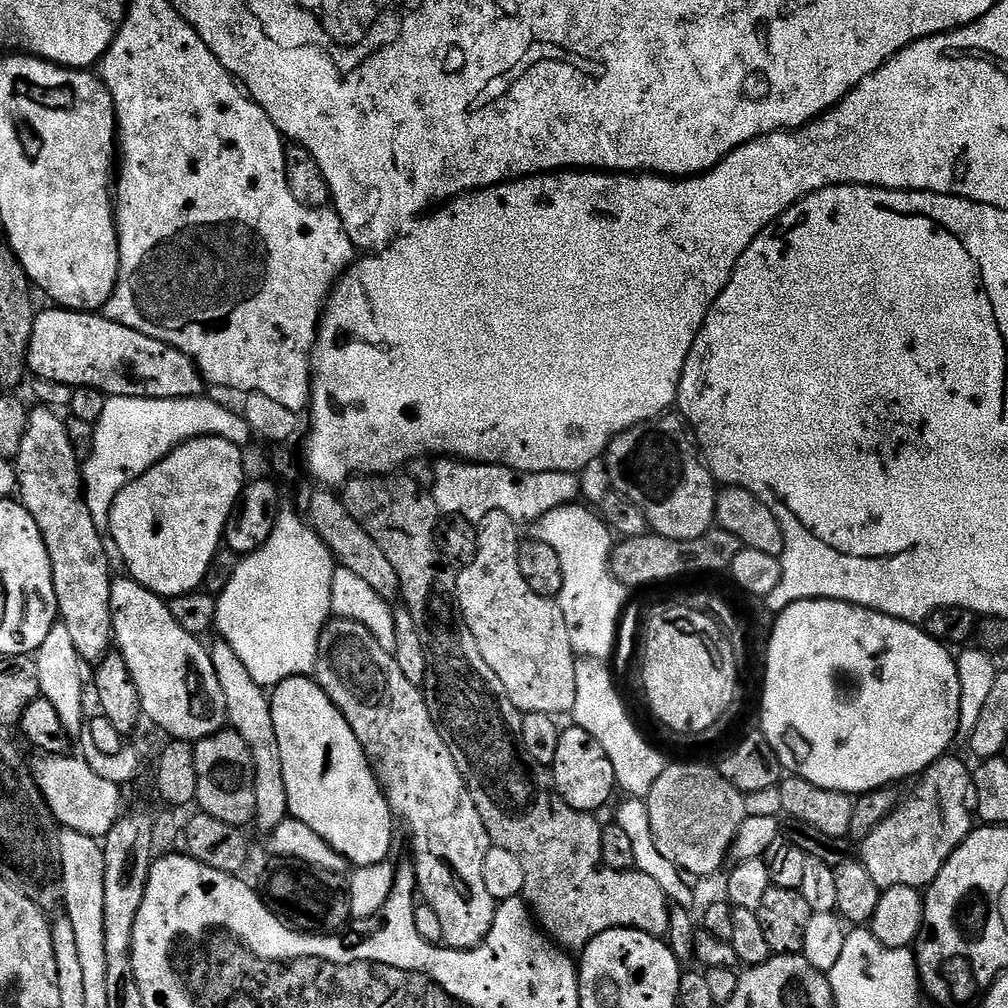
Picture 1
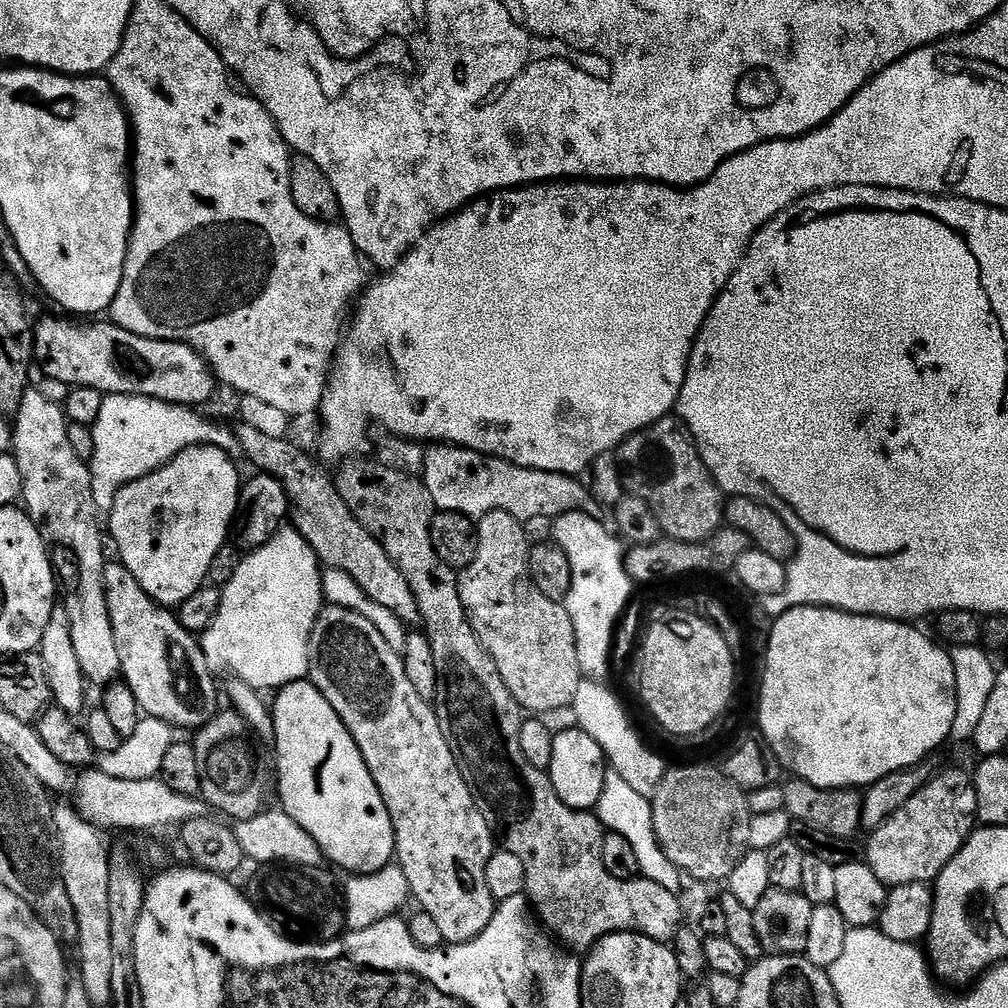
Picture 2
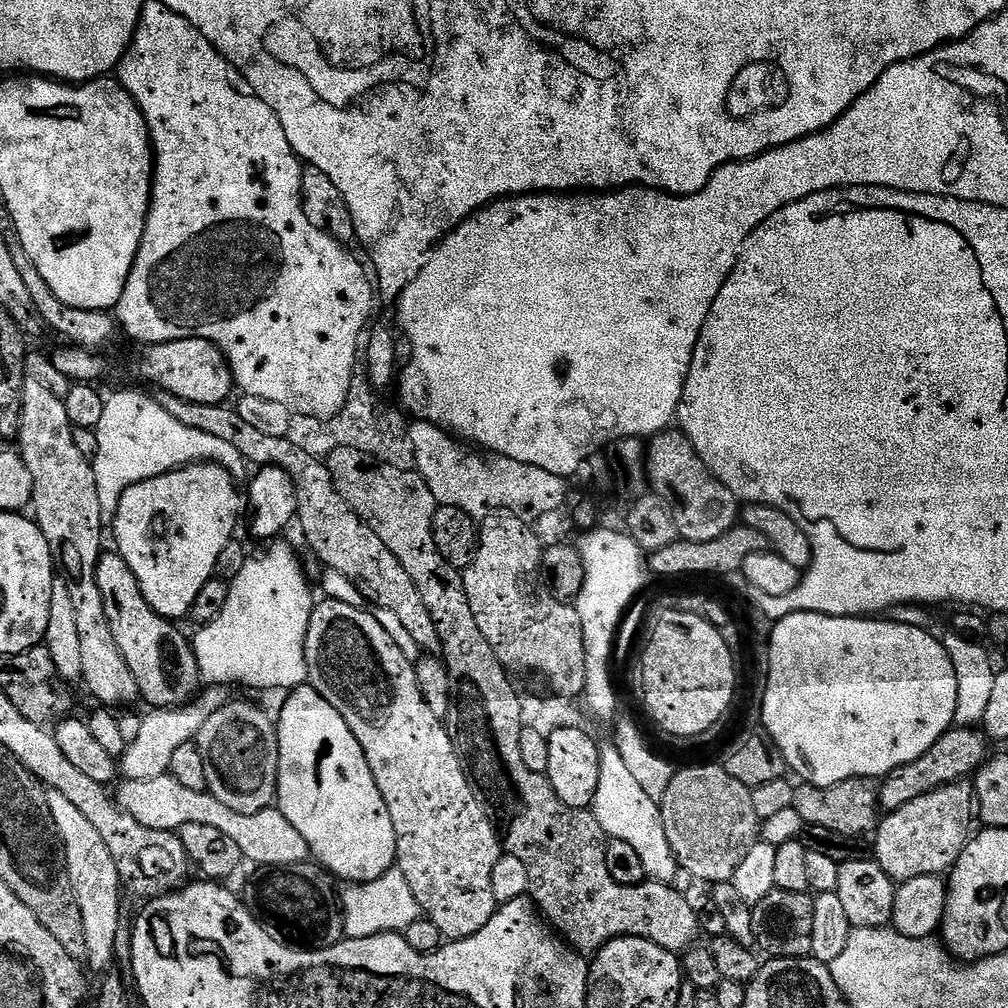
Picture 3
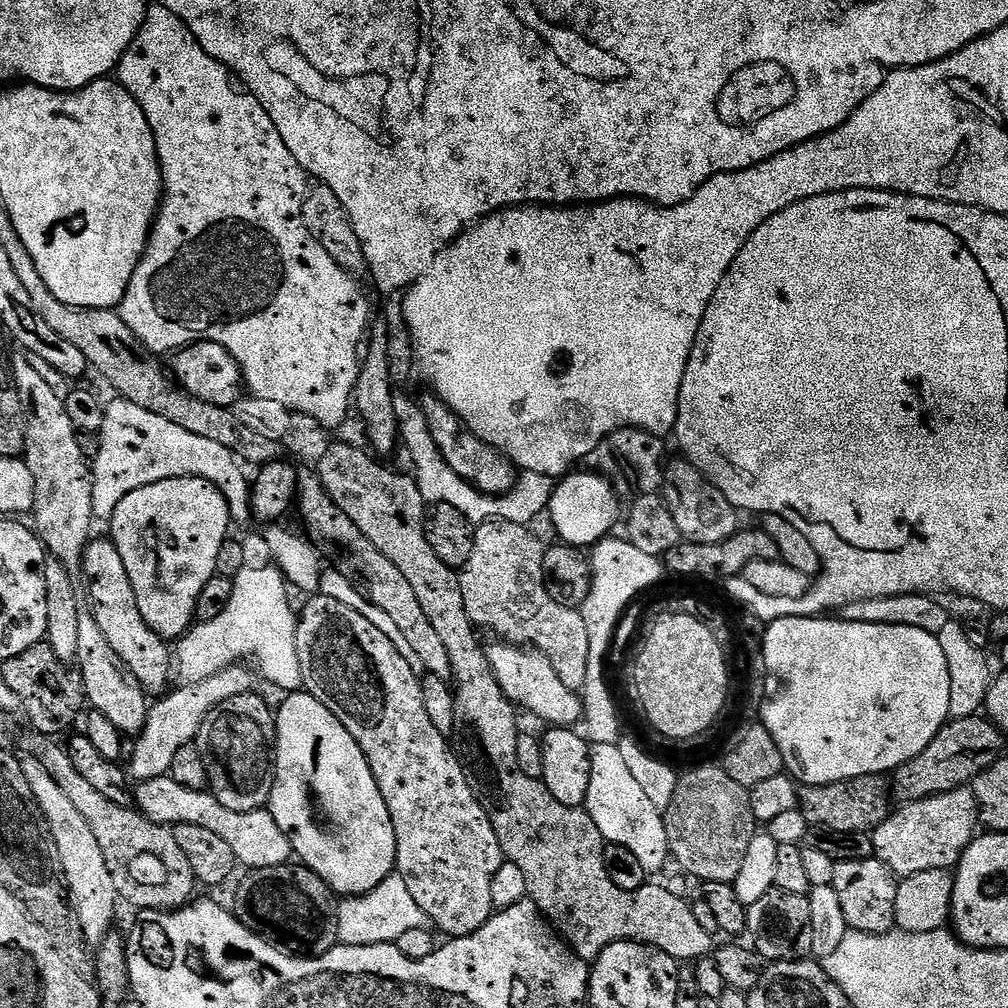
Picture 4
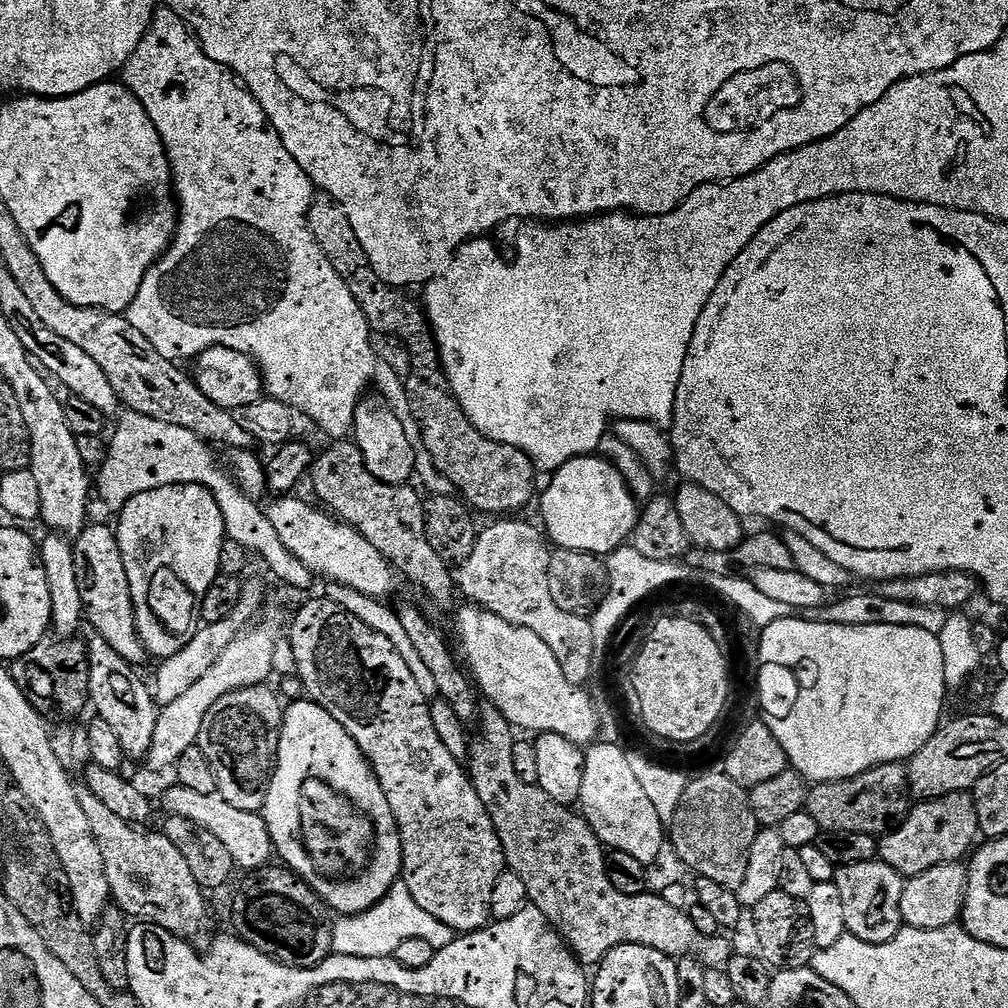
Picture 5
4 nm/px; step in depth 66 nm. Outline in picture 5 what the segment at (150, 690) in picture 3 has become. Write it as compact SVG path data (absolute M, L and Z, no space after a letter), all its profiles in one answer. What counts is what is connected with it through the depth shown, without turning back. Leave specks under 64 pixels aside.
M89 523L74 540L74 570L78 574L78 590L82 590L82 602L91 631L102 634L122 658L133 666L140 666L149 659L148 651L140 640L136 625L136 611L130 594L130 578L126 578L126 566L122 562L122 550L116 541L116 533L104 524Z

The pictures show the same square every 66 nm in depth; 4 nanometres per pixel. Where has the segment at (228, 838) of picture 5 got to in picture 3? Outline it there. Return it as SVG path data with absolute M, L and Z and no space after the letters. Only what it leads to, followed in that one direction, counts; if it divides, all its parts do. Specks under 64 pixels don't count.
M171 774L145 781L124 780L116 790L114 800L119 808L130 818L142 822L142 826L150 826L150 830L176 832L182 826L191 824L211 826L213 830L232 839L245 861L253 860L260 864L256 866L281 868L302 864L309 859L308 843L302 838L302 834L298 834L298 830L294 830L294 826L290 826L290 822L286 822L279 807L273 806L258 814L238 814L230 810L230 806L222 806L222 802L218 802L218 798L214 798L207 791L199 792L182 786L182 782L175 780Z

